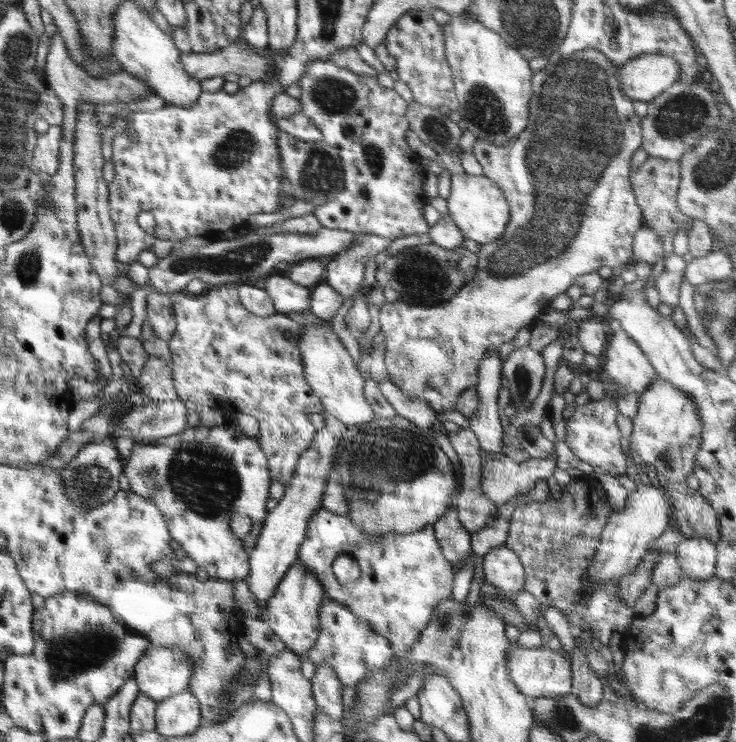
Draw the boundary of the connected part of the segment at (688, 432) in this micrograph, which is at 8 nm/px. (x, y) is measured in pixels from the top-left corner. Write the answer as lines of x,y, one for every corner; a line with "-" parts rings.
659,376
640,394
638,403
638,412
632,418
633,431
631,432
631,439
626,447
626,457
629,464
626,474
633,471
637,473
641,480
646,480
648,476
643,468
646,465
654,466
658,484
667,490
667,494
673,501
676,521
683,536
686,539
692,537
706,538
710,542
717,543
720,538
720,525
717,514
704,500
704,497
697,490
688,487
686,483
686,477
693,473
695,456
701,445
702,422
700,421
700,413
698,413
696,403
687,394
683,394
683,390
678,390
675,386
672,386
671,382

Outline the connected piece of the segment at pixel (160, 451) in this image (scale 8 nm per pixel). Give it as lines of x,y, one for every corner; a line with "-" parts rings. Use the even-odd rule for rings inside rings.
234,424
214,427
200,425
154,443
134,445
130,457
124,460
123,465
123,474
129,480
130,490
151,500
158,507
170,536
180,543
188,558
206,570
210,578
234,581
248,576
250,553
269,511
266,502
270,497
272,481
267,458
257,439
246,436
-
236,514
243,514
252,521
252,528
244,538
238,538
230,528
230,521

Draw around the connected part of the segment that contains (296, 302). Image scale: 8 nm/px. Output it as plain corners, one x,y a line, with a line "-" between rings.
275,272
266,280
265,292
268,294
275,313
288,315
294,312
308,312
312,289
294,284
283,273

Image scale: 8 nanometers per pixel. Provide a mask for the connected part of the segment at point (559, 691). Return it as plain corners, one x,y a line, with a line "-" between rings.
512,646
506,658
509,678
524,696
540,698
571,694
571,661
567,661
558,651
553,651
547,646
529,649

